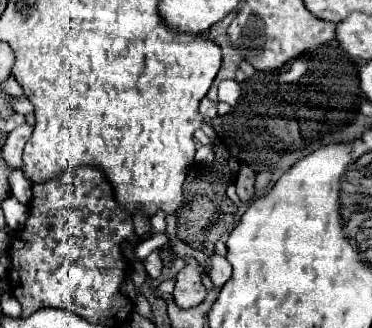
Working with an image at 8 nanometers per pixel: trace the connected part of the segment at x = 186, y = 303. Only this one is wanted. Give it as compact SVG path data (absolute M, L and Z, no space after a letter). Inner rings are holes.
M184 258L186 266L176 276L174 300L180 308L194 308L204 302L208 290L202 284L202 276L208 272L206 266L196 262L194 258Z

